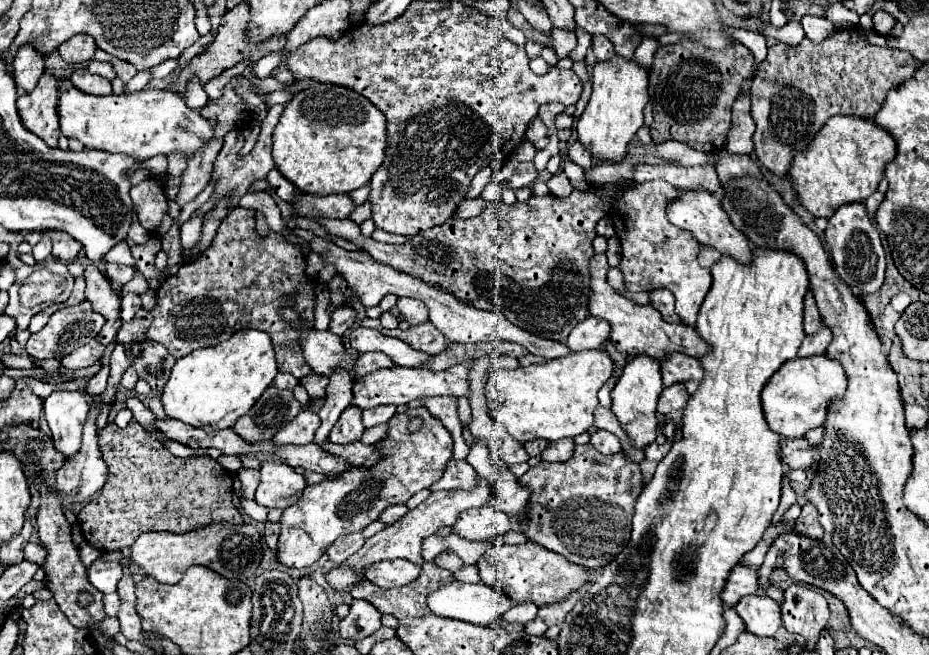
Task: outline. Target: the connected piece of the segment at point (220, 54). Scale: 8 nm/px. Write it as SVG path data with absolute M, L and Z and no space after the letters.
M242 2L242 4L238 4L236 8L228 10L228 12L222 16L222 20L220 20L220 26L218 26L218 32L216 32L214 42L212 42L200 56L196 56L194 60L190 60L190 62L186 64L186 68L180 70L178 78L168 86L168 90L170 90L170 92L176 92L176 94L180 94L180 96L184 96L186 86L188 86L188 82L190 82L194 76L196 76L202 84L206 84L206 82L210 82L212 78L216 78L218 74L222 74L224 70L236 66L242 58L252 58L252 62L254 62L254 60L258 60L258 58L262 58L262 56L266 56L266 54L282 52L282 50L284 50L286 36L274 36L274 40L266 40L266 44L258 44L258 46L250 44L250 42L246 40L246 24L248 24L248 20L250 20L250 10L248 10L248 4L246 4L246 2Z

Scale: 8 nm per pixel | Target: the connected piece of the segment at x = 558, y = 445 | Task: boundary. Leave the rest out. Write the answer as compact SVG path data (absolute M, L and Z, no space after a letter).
M566 438L566 440L558 440L554 444L548 444L542 450L540 458L546 462L566 462L566 460L570 460L572 452L574 452L574 440Z

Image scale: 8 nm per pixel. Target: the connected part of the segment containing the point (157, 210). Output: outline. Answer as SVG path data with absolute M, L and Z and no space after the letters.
M144 180L130 188L130 198L138 208L140 224L152 234L160 228L162 218L168 212L168 202L162 192L160 180Z

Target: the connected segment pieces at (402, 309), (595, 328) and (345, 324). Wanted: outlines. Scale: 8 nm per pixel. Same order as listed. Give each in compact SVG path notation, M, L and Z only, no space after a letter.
M398 298L396 310L406 318L406 322L410 326L418 326L418 324L428 322L428 308L420 300L414 300L414 298Z
M588 316L578 326L572 328L572 332L570 332L570 336L566 338L564 344L572 352L594 350L608 340L608 334L610 334L610 326L606 326L604 320L594 320L592 316Z
M344 306L344 308L338 308L332 312L332 320L330 320L330 326L328 330L332 334L338 334L338 336L344 336L348 328L352 328L352 324L356 322L356 312L352 306Z

